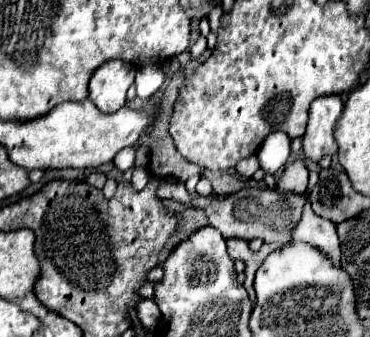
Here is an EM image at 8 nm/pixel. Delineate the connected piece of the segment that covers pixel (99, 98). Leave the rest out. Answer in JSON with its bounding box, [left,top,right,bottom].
[90,59,136,113]

